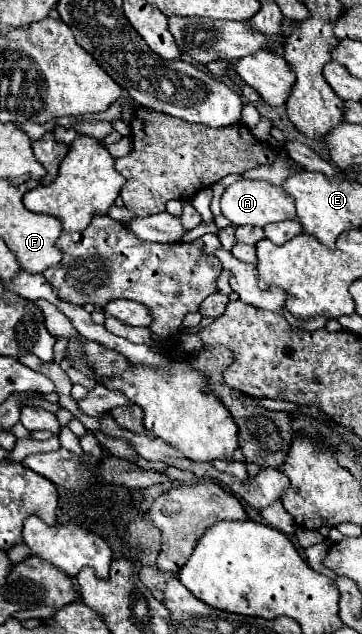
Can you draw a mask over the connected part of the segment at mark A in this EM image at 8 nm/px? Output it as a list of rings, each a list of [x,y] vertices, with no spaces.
[[[236,181],[230,185],[224,195],[222,195],[222,215],[230,219],[232,225],[254,225],[254,227],[264,227],[268,223],[276,221],[286,221],[296,217],[294,201],[288,193],[284,193],[282,187],[270,185],[266,181]]]

